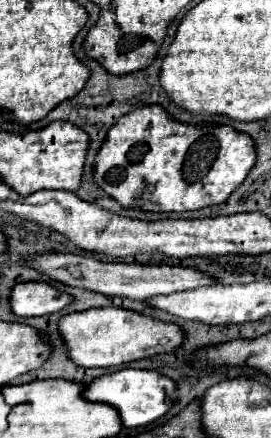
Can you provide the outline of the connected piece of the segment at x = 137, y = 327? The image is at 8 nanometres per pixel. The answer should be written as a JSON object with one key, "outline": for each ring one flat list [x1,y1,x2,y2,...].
{"outline":[[119,307,67,313,57,321,57,329,65,341,69,359,79,367,117,367,129,361,171,353,183,343,183,331,177,325]]}

